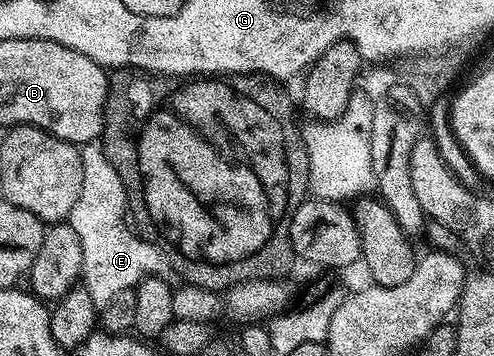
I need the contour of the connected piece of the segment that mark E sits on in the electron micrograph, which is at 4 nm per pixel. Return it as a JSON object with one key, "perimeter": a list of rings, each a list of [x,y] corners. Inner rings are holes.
{"perimeter":[[[95,141],[93,143],[81,144],[80,150],[82,152],[82,168],[84,169],[84,185],[80,185],[80,197],[76,197],[76,205],[70,210],[69,224],[72,229],[76,229],[76,237],[80,237],[80,249],[82,250],[82,278],[80,280],[81,286],[88,293],[88,297],[92,297],[92,301],[95,305],[101,305],[112,301],[112,296],[116,293],[124,293],[124,289],[129,287],[137,287],[143,279],[153,276],[155,273],[157,278],[164,279],[167,281],[174,281],[179,278],[178,271],[170,266],[170,260],[166,258],[166,254],[156,246],[154,243],[149,243],[144,238],[139,237],[137,234],[130,235],[130,231],[126,228],[126,219],[128,223],[128,204],[126,201],[126,190],[124,185],[120,181],[120,173],[116,173],[116,169],[112,165],[112,161],[108,161],[106,156],[106,150],[102,148],[101,142]]]}

